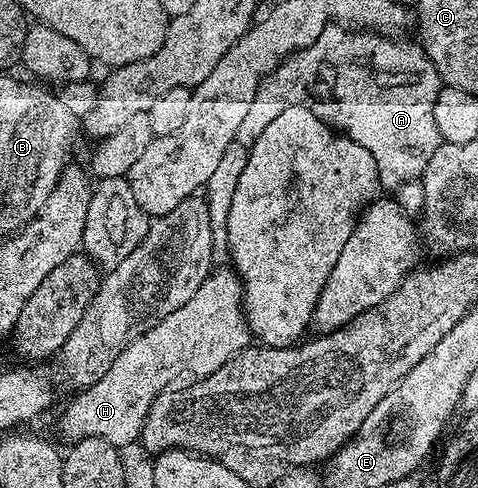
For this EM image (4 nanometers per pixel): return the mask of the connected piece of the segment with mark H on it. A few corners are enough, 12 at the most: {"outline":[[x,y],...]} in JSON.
{"outline":[[218,267],[61,412],[66,441],[136,445],[160,392],[250,347]]}

